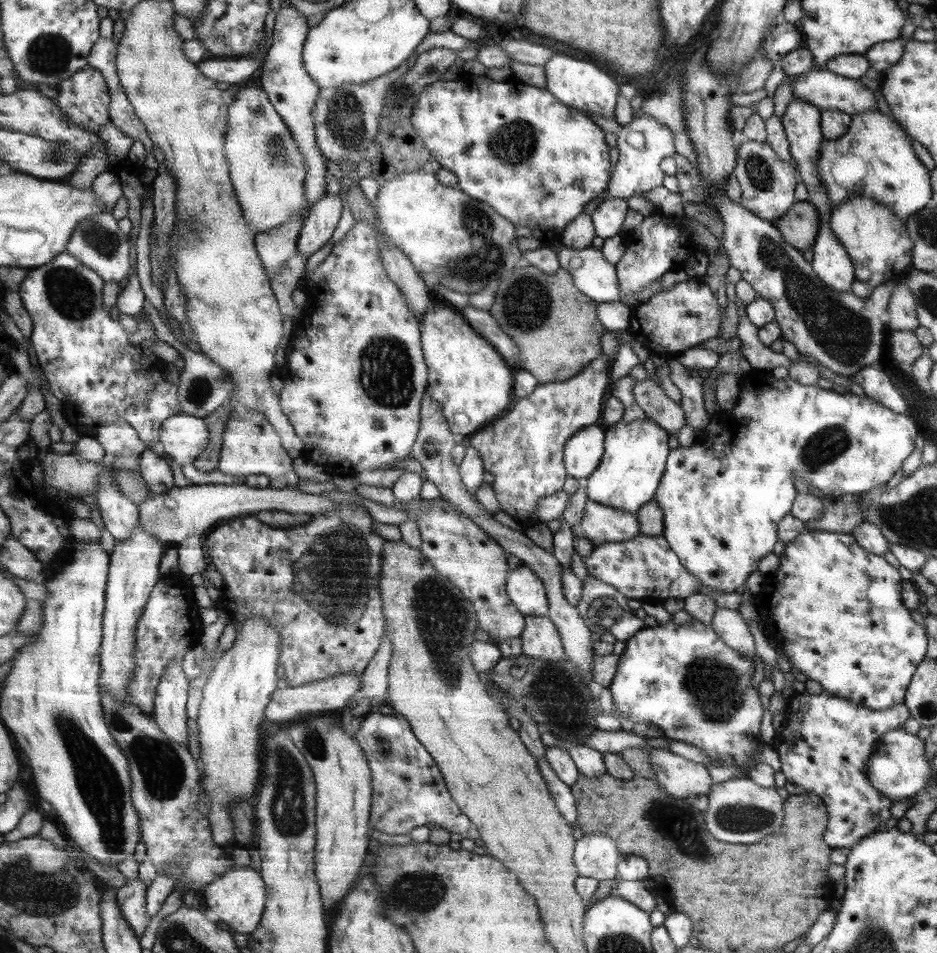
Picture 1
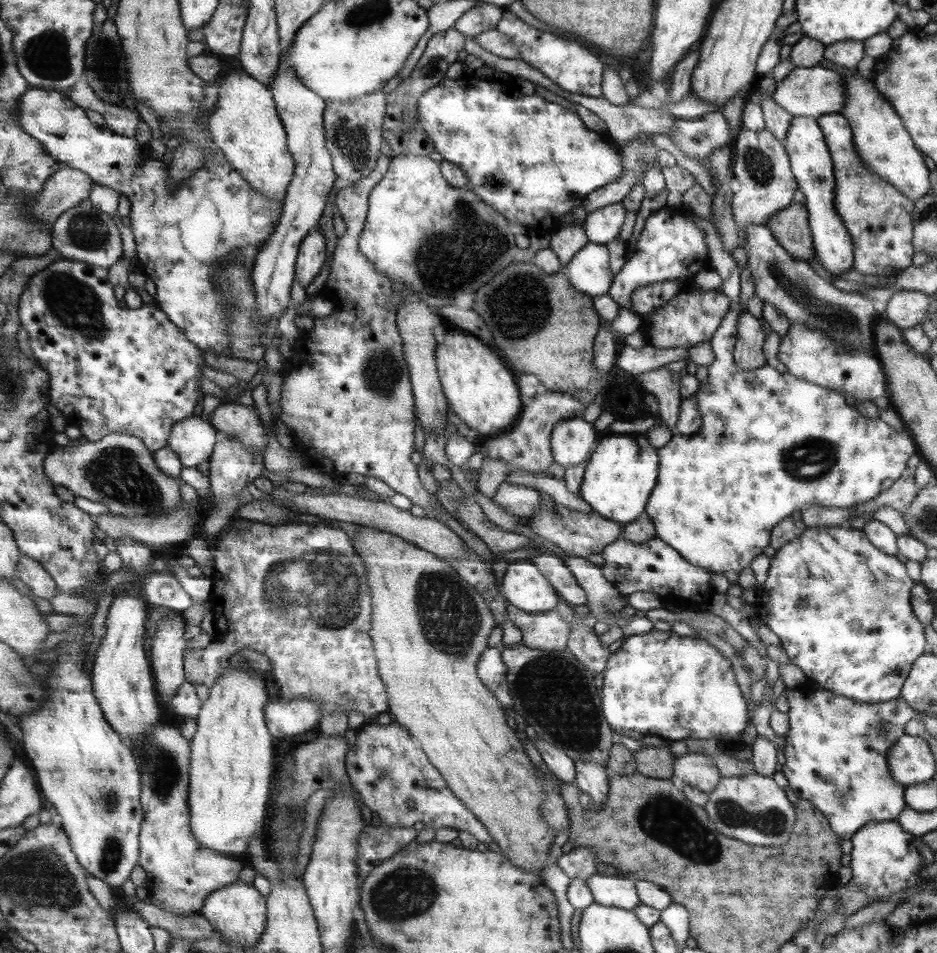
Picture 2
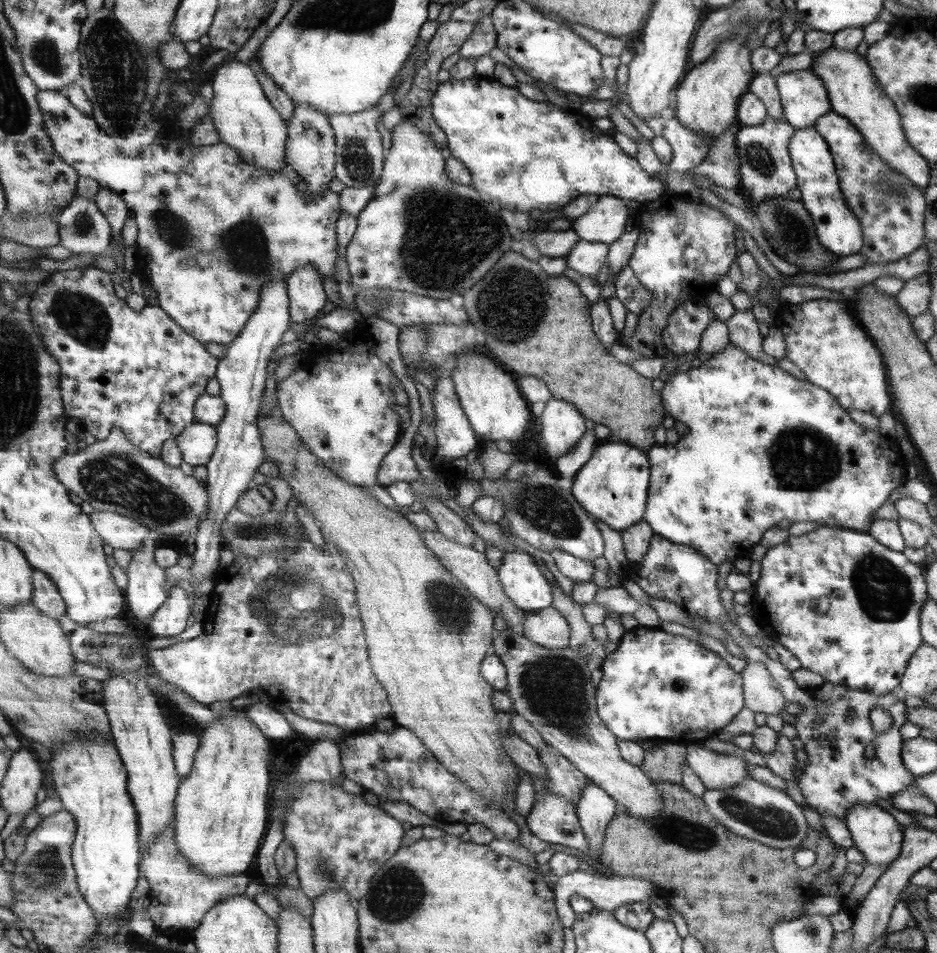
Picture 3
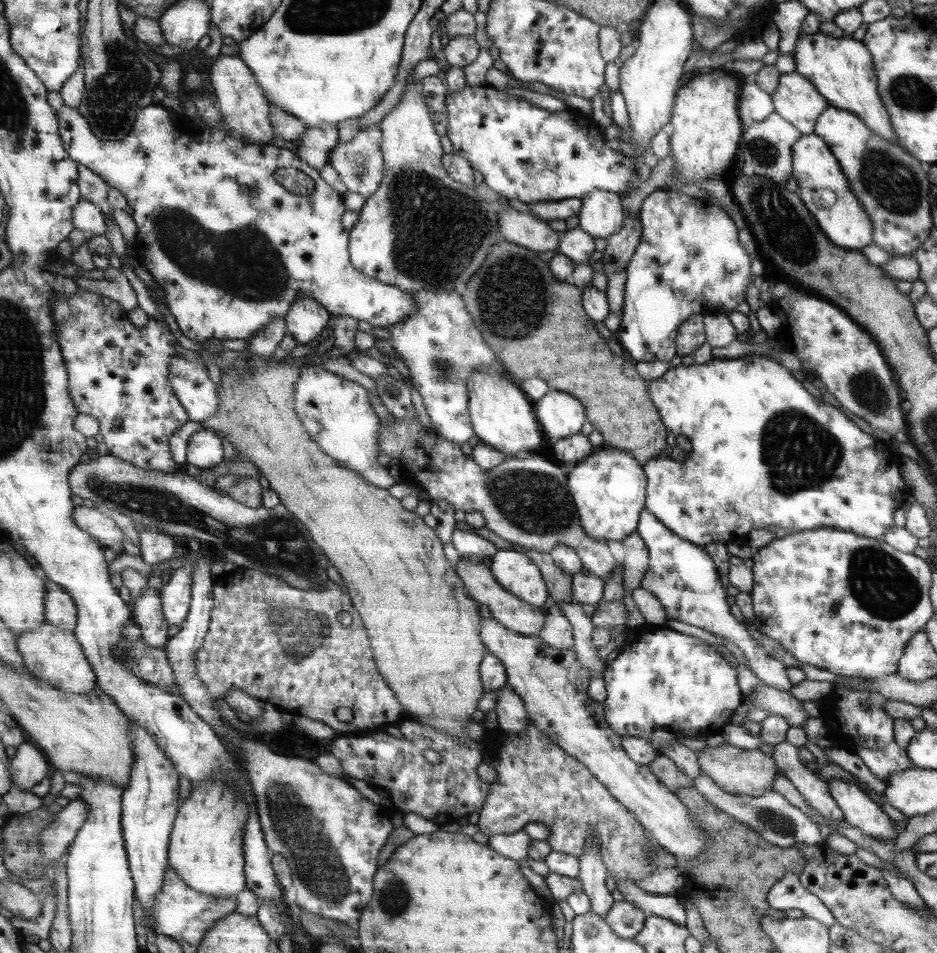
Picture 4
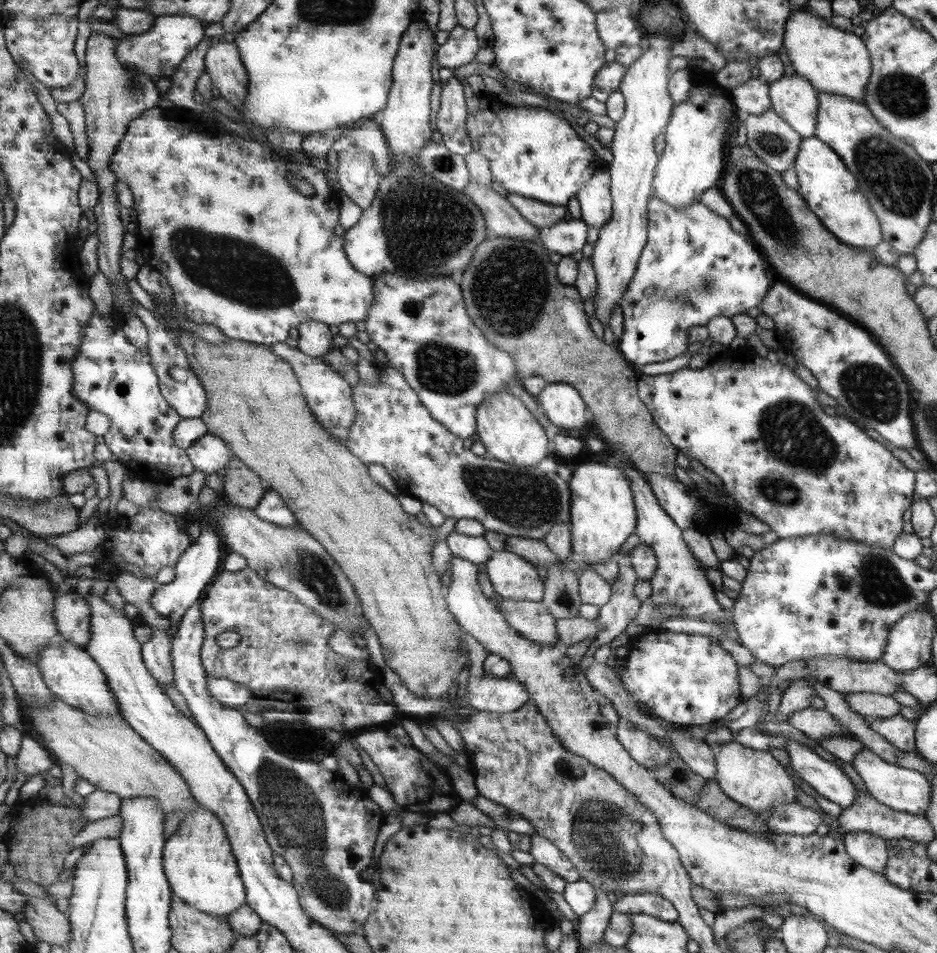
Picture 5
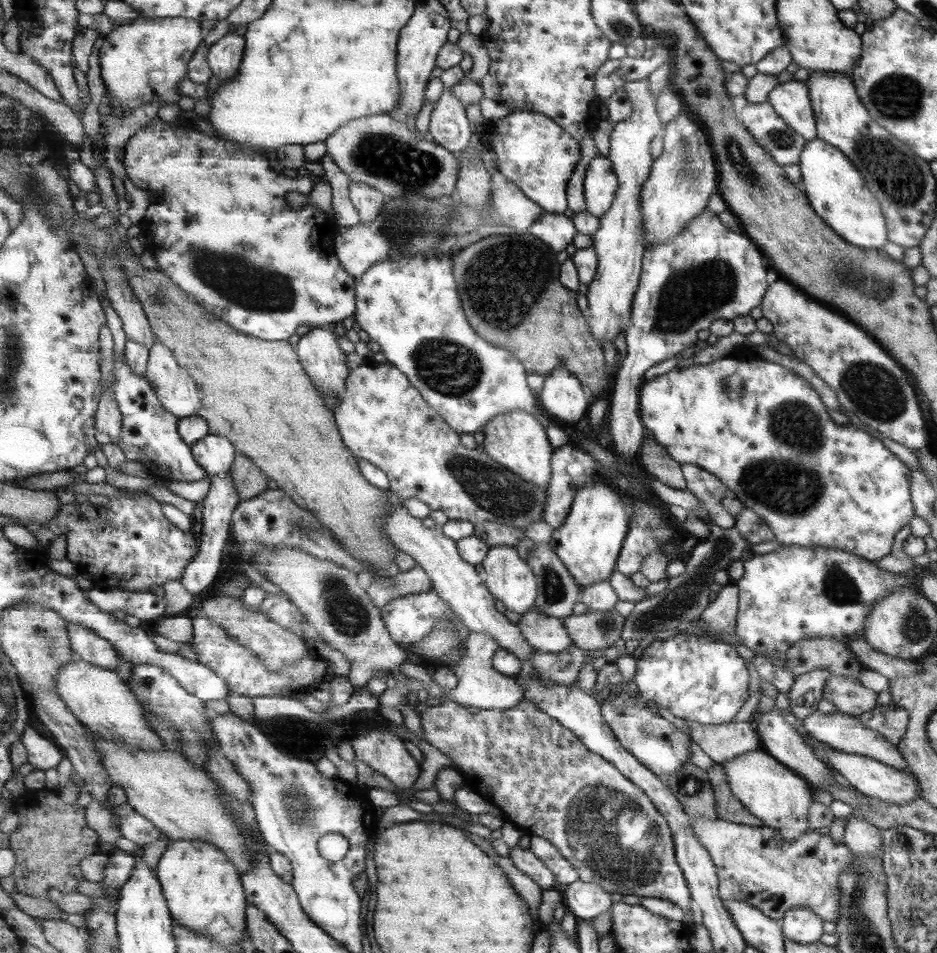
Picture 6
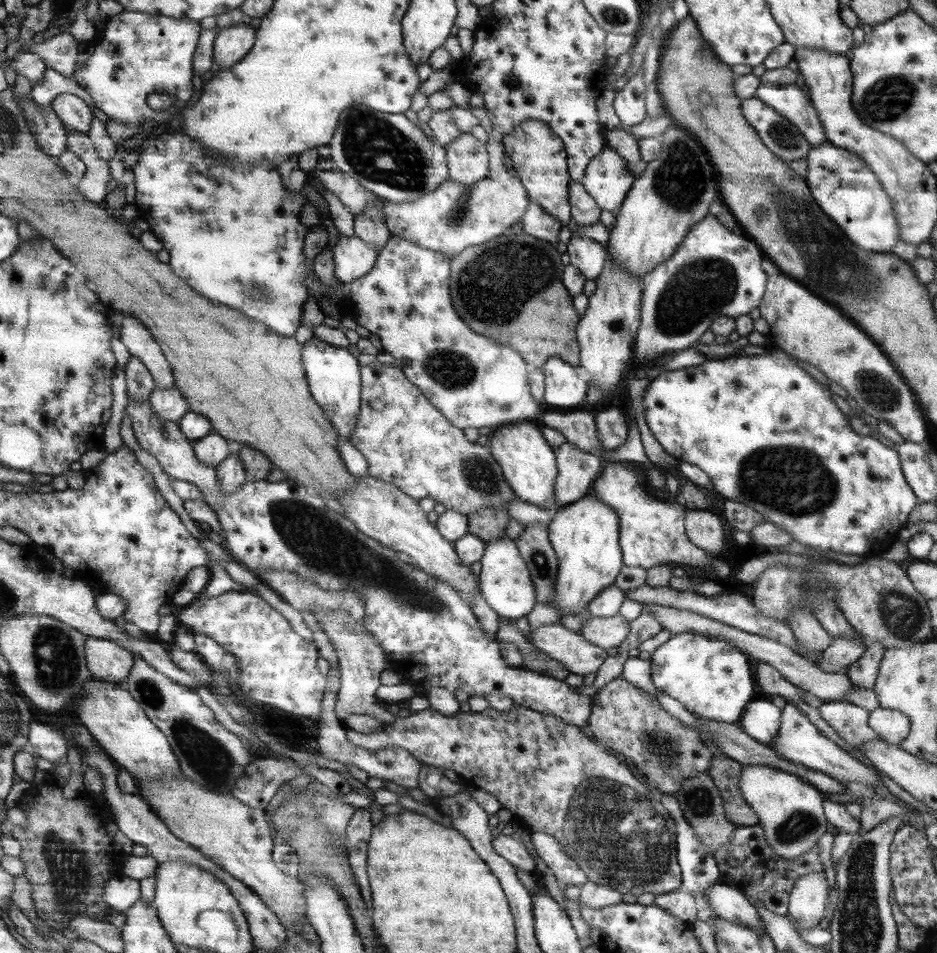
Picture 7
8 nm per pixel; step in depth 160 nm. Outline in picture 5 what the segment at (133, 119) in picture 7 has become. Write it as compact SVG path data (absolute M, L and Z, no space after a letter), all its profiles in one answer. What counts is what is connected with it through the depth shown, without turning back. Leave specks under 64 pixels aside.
M160 16L155 19L153 28L150 31L144 32L138 35L127 35L124 39L116 39L116 55L118 59L130 70L138 70L144 72L152 78L156 83L160 78L172 78L178 71L181 64L185 62L185 59L192 50L195 50L201 41L206 37L205 28L207 24L198 18L193 16Z

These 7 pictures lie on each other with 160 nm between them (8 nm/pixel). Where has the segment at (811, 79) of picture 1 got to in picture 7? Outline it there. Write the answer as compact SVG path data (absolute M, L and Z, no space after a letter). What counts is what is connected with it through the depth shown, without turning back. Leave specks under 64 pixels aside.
M760 83L754 97L763 101L763 104L770 106L781 116L787 117L811 147L827 142L822 123L818 119L818 112L802 88L794 84Z

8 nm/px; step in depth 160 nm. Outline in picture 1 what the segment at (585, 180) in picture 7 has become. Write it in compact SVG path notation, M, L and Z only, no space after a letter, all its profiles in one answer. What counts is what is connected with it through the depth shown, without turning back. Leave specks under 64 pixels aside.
M604 198L590 215L597 238L611 238L618 234L629 208L625 199Z

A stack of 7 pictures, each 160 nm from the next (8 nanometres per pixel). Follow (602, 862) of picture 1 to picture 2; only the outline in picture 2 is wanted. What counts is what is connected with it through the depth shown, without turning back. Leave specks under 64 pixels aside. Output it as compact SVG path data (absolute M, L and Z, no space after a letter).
M587 847L572 848L572 850L566 854L561 854L557 864L560 870L570 880L586 880L591 874L599 874L606 871L606 869L595 859L595 855L593 855L591 848Z

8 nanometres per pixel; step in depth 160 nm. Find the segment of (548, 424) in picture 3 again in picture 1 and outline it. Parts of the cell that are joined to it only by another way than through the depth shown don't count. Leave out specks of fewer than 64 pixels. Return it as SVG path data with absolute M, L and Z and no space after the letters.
M590 424L574 432L562 450L567 477L586 480L599 465L605 447L605 431L599 424Z

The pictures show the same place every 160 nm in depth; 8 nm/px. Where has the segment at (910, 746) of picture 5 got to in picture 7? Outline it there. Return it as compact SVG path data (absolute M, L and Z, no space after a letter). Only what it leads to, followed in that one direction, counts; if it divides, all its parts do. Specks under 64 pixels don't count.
M879 706L868 713L868 725L881 739L892 743L903 740L910 729L910 722L902 712Z

